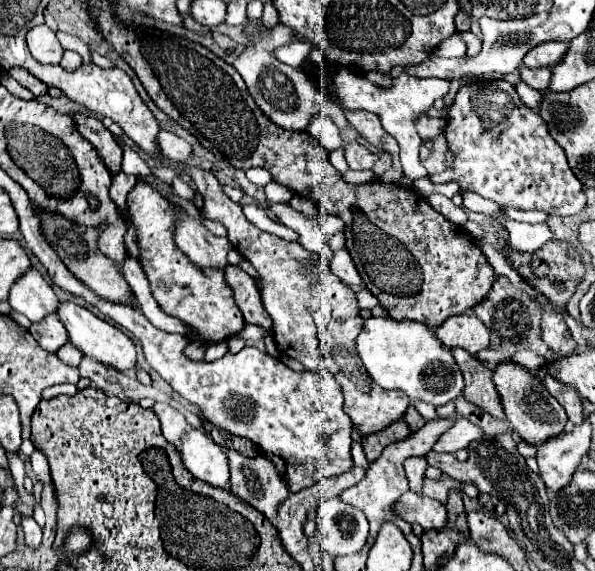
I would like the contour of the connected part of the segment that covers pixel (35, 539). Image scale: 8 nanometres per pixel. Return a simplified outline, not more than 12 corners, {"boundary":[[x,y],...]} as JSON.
{"boundary":[[21,515],[24,544],[38,550],[42,528],[30,516]]}

